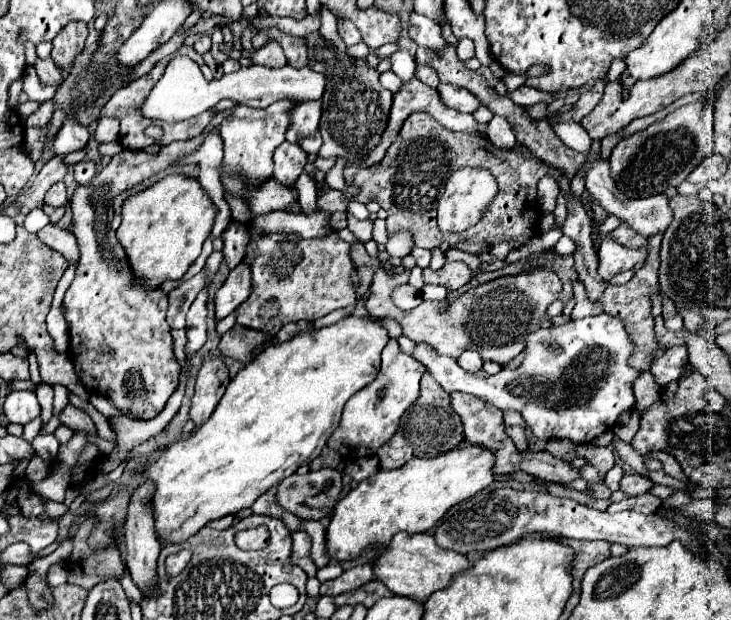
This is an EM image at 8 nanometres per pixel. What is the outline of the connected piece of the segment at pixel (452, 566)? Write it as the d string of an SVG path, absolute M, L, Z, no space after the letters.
M398 532L390 540L388 546L382 546L378 550L378 556L374 558L374 576L384 582L394 594L408 596L414 600L426 600L434 590L446 588L450 578L456 572L462 572L468 568L468 558L440 548L434 538L426 532L410 536L408 532Z

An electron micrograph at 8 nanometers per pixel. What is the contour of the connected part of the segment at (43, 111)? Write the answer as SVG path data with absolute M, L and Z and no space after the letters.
M52 100L42 102L40 108L24 120L24 124L26 124L26 128L44 128L50 120L50 114L52 114Z

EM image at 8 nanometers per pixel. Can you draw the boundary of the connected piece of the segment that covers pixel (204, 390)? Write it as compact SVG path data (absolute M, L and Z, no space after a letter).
M204 360L196 378L196 394L190 404L190 418L196 424L196 430L210 418L210 414L218 406L228 386L228 380L228 370L222 360Z

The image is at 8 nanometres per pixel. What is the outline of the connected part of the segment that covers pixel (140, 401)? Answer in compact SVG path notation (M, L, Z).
M218 126L210 128L210 132L202 132L202 136L194 140L162 146L158 154L122 150L102 168L90 186L78 186L70 200L80 260L76 276L64 296L64 316L70 324L70 348L66 356L70 356L76 376L88 394L108 398L120 412L136 420L150 420L166 406L178 386L180 364L174 356L170 326L166 324L166 294L160 288L148 290L146 284L134 276L126 252L110 228L114 216L114 212L110 212L110 200L156 172L166 170L182 156L196 152L204 138L214 132L218 132Z

